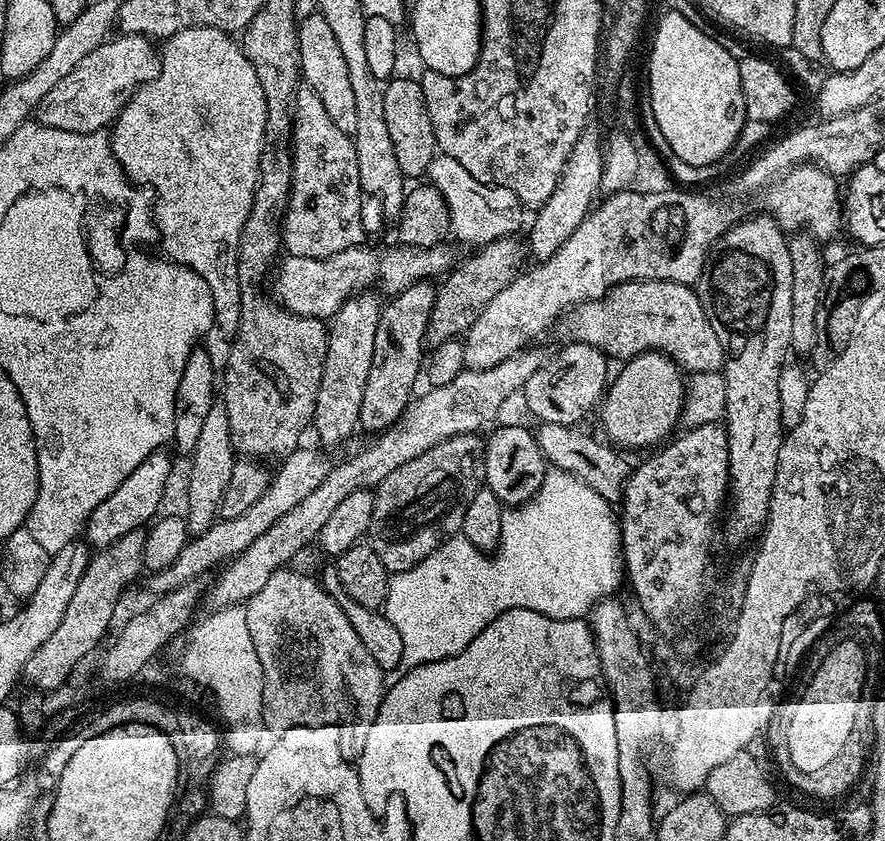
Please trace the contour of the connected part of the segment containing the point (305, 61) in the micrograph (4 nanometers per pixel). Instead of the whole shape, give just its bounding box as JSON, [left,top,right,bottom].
[298,10,356,133]

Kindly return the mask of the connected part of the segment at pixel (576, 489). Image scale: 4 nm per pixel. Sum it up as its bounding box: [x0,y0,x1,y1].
[383,468,626,668]

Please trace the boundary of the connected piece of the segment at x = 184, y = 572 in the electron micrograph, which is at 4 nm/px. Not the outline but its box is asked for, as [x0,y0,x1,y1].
[148,446,330,594]

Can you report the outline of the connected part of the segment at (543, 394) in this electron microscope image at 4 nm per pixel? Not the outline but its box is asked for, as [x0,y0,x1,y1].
[522,342,610,426]

